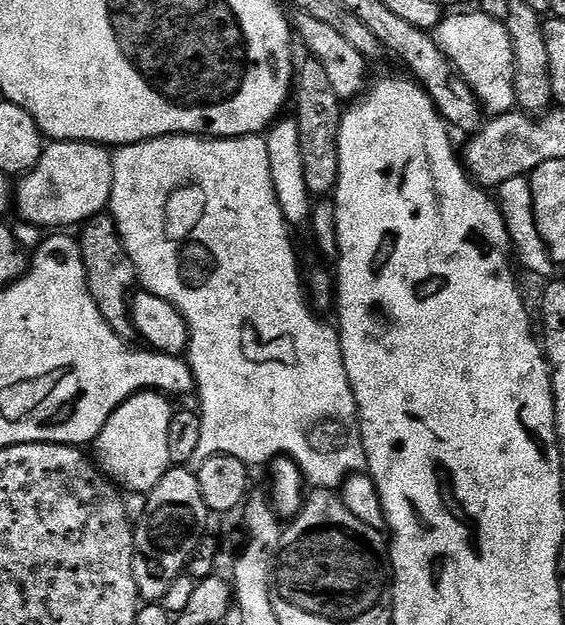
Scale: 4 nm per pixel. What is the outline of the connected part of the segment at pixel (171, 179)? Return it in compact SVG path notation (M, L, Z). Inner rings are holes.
M156 137L153 141L119 146L112 153L112 166L114 183L110 215L116 220L122 243L136 268L139 284L155 297L166 299L166 303L173 305L188 320L190 332L186 360L192 366L195 392L200 392L198 412L202 419L202 443L199 456L206 458L214 455L234 455L234 459L242 459L242 463L249 467L264 464L267 466L278 457L288 457L300 469L305 482L312 489L336 491L346 478L353 477L355 473L365 472L360 444L360 412L356 406L354 391L350 387L350 379L346 375L340 334L333 326L331 329L326 322L315 317L317 314L310 308L305 290L304 293L300 290L296 249L292 246L291 235L288 234L290 226L285 221L282 207L278 207L278 199L274 195L274 183L270 179L270 155L266 152L264 137Z

